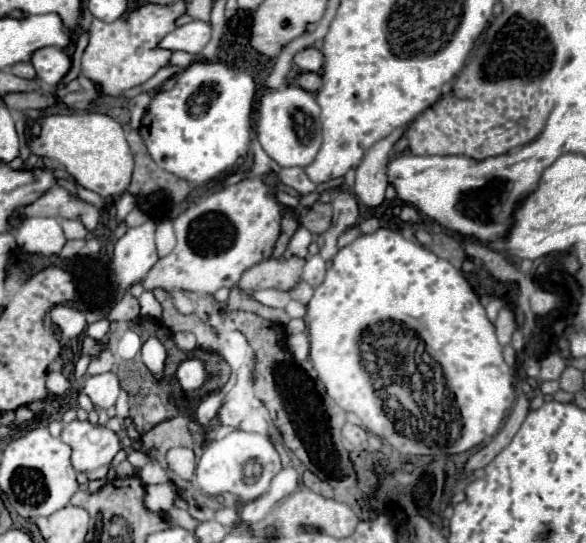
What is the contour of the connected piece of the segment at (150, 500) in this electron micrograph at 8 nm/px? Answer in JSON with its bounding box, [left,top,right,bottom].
[142,483,176,515]

